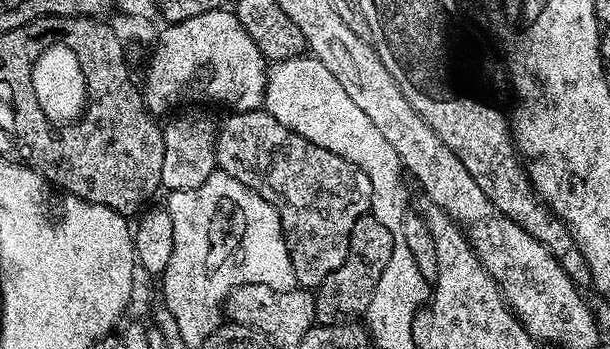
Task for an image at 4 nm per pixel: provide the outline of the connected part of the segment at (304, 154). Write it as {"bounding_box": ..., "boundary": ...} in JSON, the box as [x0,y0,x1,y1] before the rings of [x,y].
{"bounding_box":[215,108,373,291],"boundary":[[[266,108],[250,109],[244,113],[235,111],[227,116],[231,117],[225,118],[223,125],[221,121],[215,134],[218,172],[229,174],[237,179],[237,183],[245,183],[245,187],[261,195],[261,199],[274,207],[281,219],[283,238],[293,263],[295,285],[308,291],[318,290],[319,284],[333,275],[341,263],[345,263],[345,255],[349,251],[349,231],[353,231],[353,223],[370,214],[373,187],[369,187],[369,175],[365,175],[361,167],[341,159],[341,155],[325,147],[317,147],[317,143],[309,143],[309,139],[285,127]]]}

